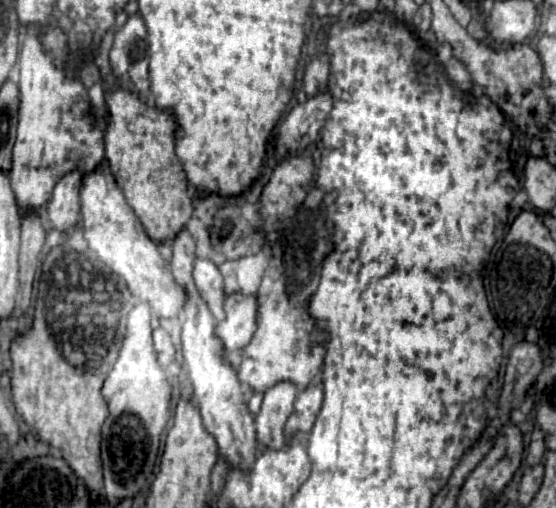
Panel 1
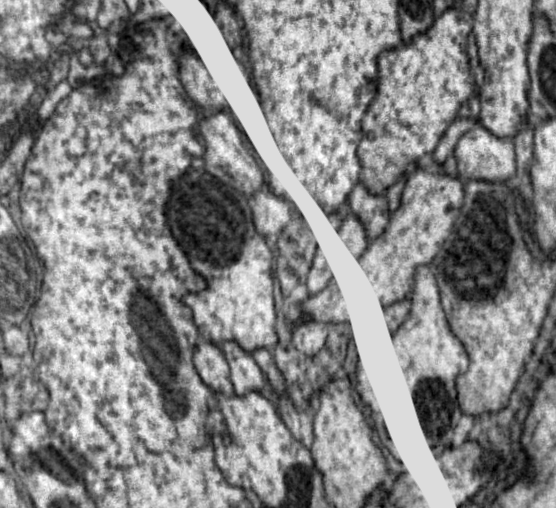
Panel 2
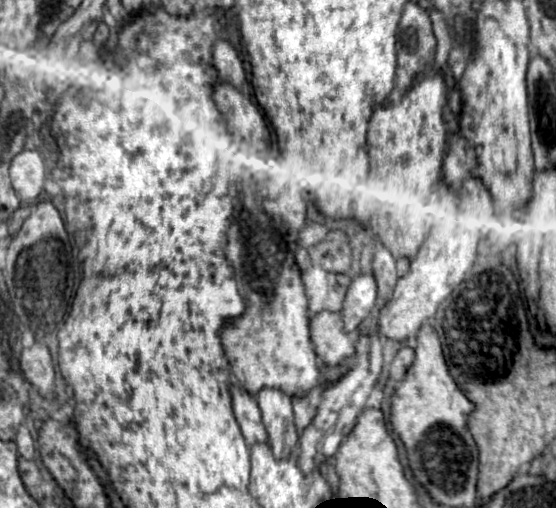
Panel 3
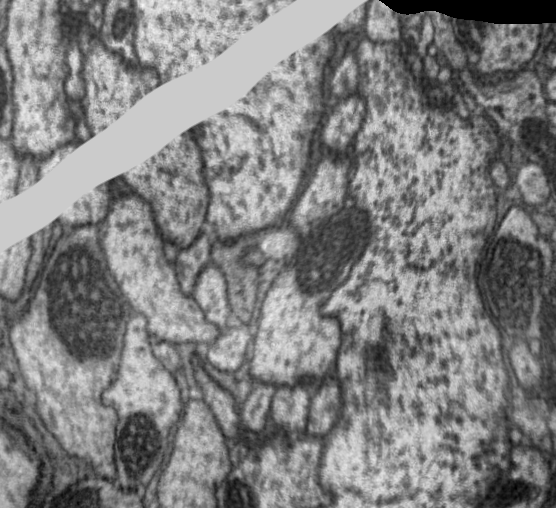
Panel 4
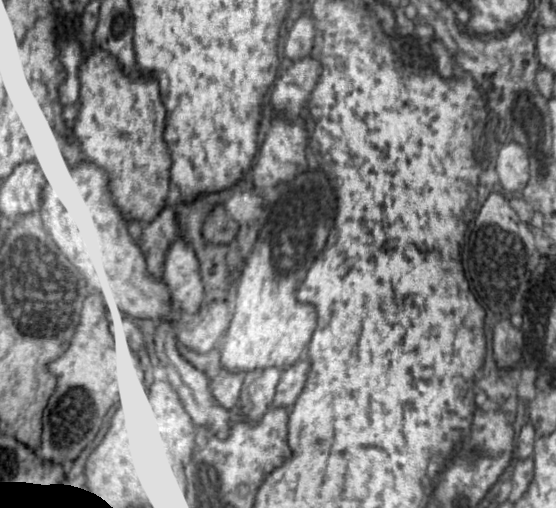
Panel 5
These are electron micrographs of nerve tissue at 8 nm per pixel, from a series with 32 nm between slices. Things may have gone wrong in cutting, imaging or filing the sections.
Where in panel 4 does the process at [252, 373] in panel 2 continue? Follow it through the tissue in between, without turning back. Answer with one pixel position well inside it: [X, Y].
[288, 410]

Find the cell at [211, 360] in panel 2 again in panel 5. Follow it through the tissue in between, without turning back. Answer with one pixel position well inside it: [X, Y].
[293, 379]

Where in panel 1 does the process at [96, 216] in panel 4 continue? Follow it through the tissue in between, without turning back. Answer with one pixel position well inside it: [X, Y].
[63, 211]

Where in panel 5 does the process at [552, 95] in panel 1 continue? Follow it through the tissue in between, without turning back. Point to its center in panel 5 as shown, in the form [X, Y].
[543, 80]

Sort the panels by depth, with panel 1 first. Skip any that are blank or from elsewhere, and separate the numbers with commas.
1, 3, 5, 4, 2

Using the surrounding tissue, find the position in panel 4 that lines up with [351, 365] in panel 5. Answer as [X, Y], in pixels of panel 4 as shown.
[381, 400]

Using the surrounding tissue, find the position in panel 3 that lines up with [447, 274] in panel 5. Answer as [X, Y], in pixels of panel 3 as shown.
[93, 294]

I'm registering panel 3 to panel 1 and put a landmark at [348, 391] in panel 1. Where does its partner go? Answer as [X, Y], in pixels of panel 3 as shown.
[208, 401]

